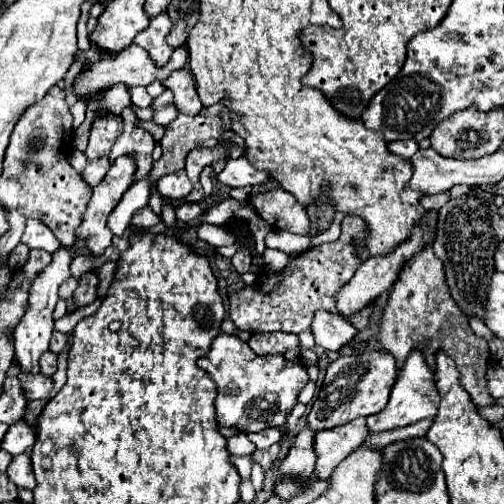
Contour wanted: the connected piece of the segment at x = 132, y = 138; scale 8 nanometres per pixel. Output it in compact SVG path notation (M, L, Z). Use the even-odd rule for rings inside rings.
M131 107L123 109L123 133L119 135L119 139L115 141L113 149L109 151L109 161L113 165L113 161L121 155L133 155L137 159L137 175L133 177L133 181L139 181L143 177L147 177L147 173L151 171L153 167L153 159L151 159L151 151L155 147L155 141L153 137L143 131L141 127L135 127L135 113L131 111Z

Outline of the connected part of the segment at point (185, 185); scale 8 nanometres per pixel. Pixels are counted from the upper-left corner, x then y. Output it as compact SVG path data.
M177 171L177 173L169 173L165 177L159 179L159 193L165 197L165 199L183 199L189 195L191 191L191 181L187 179L187 173L185 171Z

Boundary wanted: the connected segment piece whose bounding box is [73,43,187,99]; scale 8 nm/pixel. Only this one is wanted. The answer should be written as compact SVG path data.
M133 43L127 49L123 49L121 53L117 53L113 59L99 59L99 61L87 63L83 67L83 71L73 81L73 93L75 93L77 99L85 99L85 97L95 95L99 89L109 89L109 87L113 87L117 83L133 87L133 85L149 85L153 81L165 81L173 71L177 71L177 69L181 69L185 65L185 59L187 59L187 53L183 49L175 49L171 61L165 67L155 67L151 57L141 47L137 47Z

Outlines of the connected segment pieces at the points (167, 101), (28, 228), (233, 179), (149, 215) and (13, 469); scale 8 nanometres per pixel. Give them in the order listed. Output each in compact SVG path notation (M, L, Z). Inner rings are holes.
M163 91L159 97L155 97L153 103L151 103L151 109L153 109L151 121L157 123L157 125L163 125L163 127L179 115L175 105L173 105L173 93L171 91Z
M29 219L29 223L25 223L25 231L23 231L21 243L27 245L29 249L43 249L47 253L57 251L59 245L61 245L57 241L57 237L49 231L49 227L45 227L37 219Z
M239 157L227 159L225 169L217 173L215 179L227 187L245 187L245 185L261 185L263 181L269 179L269 175L265 171L257 171L249 161L245 163L245 157Z
M149 207L137 211L137 215L133 215L133 227L151 227L151 225L157 225L161 221L161 217L157 217Z
M21 453L15 455L7 467L7 477L23 489L35 489L35 475L33 475L33 467L31 467L31 457L29 453Z

